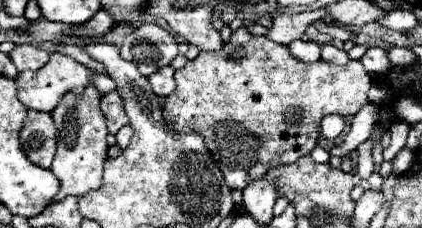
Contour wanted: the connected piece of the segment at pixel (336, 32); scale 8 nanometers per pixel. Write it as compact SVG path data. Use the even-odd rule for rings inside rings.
M317 20L314 22L315 26L322 33L327 33L333 39L338 39L342 42L346 42L351 39L351 32L346 28L340 26L326 25L322 20Z

